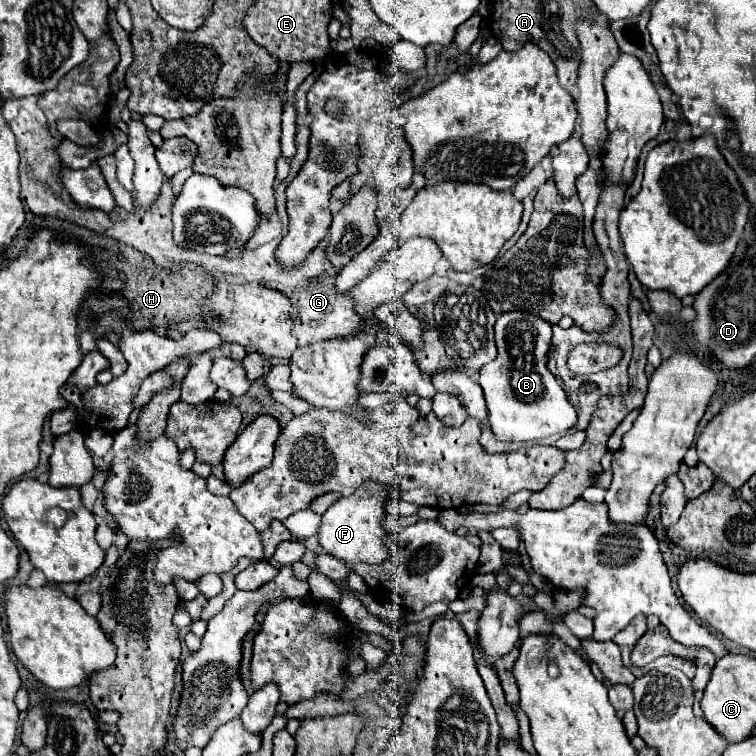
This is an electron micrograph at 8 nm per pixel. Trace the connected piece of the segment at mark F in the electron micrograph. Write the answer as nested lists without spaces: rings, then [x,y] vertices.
[[[365,481],[353,495],[341,497],[335,501],[321,517],[319,525],[319,545],[329,553],[339,559],[343,559],[347,565],[367,561],[367,563],[379,563],[389,557],[389,547],[385,543],[387,539],[387,529],[385,529],[385,519],[387,519],[387,503],[391,501],[389,497],[391,491],[387,491],[387,485],[381,485],[377,481]]]

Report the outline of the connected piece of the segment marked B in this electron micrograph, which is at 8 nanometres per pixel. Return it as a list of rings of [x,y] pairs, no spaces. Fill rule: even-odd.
[[[505,313],[497,317],[495,341],[499,355],[479,371],[477,379],[485,393],[487,421],[495,439],[503,443],[535,441],[571,429],[577,421],[577,413],[547,369],[551,323],[531,313]],[[527,353],[533,355],[531,363],[525,361]]]

